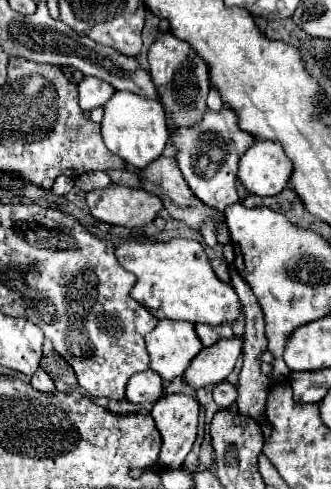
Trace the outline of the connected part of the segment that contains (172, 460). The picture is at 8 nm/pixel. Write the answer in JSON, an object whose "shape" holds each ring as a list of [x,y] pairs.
{"shape":[[[166,394],[154,404],[150,414],[162,436],[158,468],[180,468],[196,440],[198,400],[186,394]]]}

